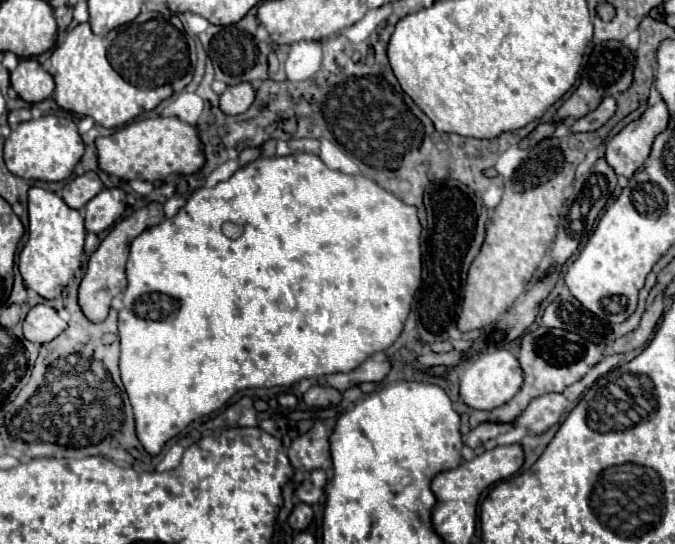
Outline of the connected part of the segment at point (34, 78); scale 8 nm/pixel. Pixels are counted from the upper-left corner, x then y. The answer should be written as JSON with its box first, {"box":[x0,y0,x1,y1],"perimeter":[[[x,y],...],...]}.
{"box":[11,58,55,104],"perimeter":[[[23,58],[11,72],[11,86],[25,102],[37,104],[53,94],[55,80],[35,58]]]}

